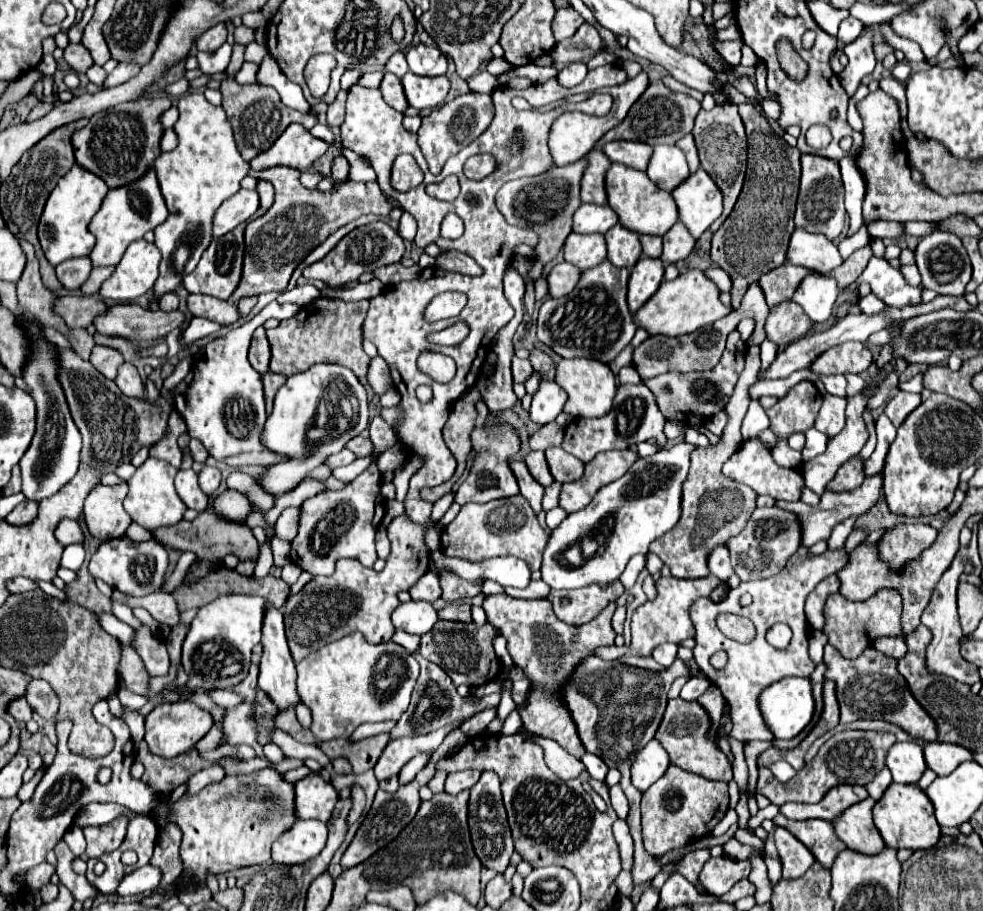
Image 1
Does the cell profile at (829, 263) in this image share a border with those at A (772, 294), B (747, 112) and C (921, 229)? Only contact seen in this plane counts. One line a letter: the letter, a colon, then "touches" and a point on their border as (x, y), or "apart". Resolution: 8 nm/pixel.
A: touches (799, 265)
B: touches (788, 245)
C: apart

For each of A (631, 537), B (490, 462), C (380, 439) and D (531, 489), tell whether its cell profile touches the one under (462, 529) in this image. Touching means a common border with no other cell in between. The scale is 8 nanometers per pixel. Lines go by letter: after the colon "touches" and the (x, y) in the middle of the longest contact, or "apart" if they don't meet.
A: touches (543, 551)
B: touches (490, 500)
C: apart
D: touches (528, 503)

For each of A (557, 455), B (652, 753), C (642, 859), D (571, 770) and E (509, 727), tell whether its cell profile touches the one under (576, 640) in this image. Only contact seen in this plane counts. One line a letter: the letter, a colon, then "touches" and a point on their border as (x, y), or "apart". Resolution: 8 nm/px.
A: apart
B: apart
C: touches (567, 706)
D: touches (553, 740)
E: touches (520, 717)

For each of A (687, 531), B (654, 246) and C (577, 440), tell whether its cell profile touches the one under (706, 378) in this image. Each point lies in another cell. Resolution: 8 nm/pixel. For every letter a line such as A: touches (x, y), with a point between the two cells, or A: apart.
A: touches (737, 379)
B: apart
C: touches (655, 400)

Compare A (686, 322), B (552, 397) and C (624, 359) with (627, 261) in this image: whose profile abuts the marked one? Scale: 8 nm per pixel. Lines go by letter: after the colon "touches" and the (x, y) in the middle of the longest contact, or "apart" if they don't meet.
A: apart
B: apart
C: apart

